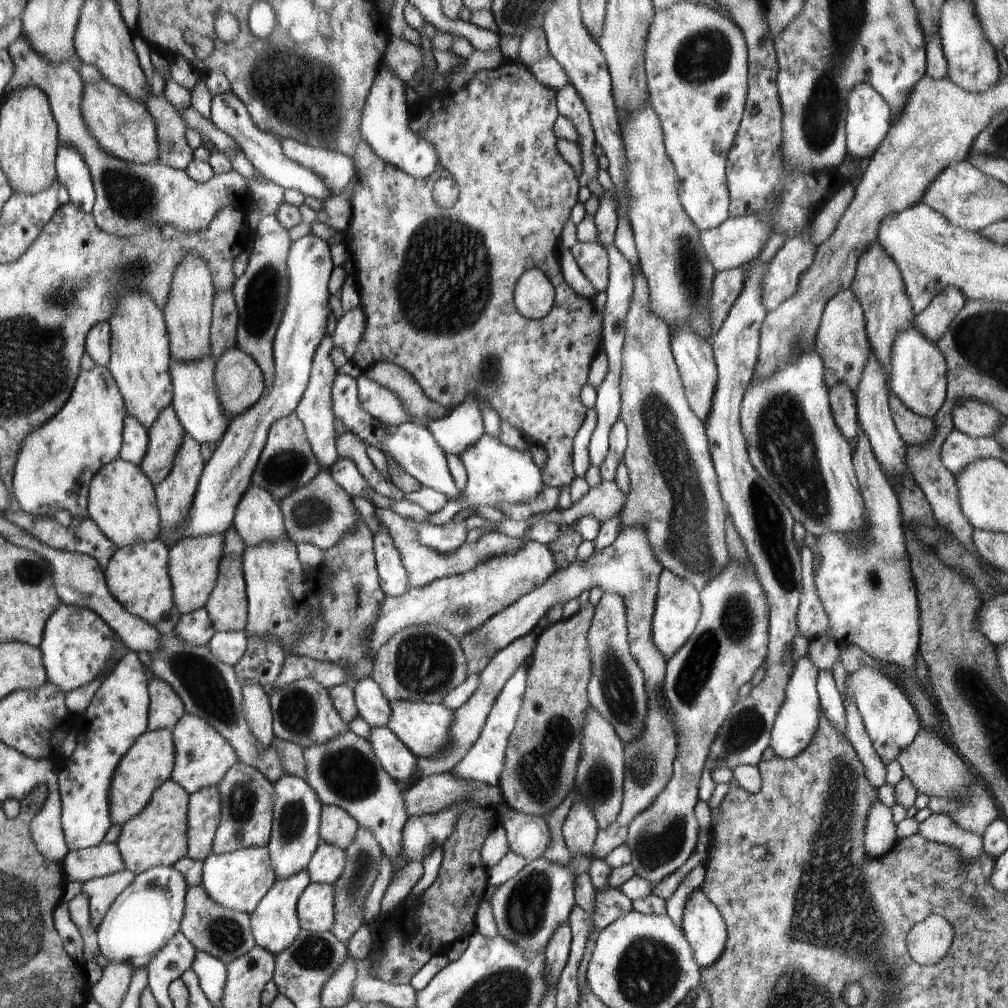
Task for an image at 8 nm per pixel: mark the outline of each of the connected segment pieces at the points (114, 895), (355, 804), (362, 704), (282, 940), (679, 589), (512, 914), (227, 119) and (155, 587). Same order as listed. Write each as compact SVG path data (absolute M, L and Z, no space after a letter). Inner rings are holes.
M124 869L108 878L96 878L82 883L80 894L88 896L88 914L90 914L90 926L94 932L98 930L100 922L114 901L130 886L135 878L130 870Z
M348 729L348 732L338 734L326 744L312 744L308 748L303 748L302 754L306 762L306 774L308 774L306 782L316 791L321 804L332 804L343 808L354 817L359 826L372 832L372 836L375 836L376 842L382 847L384 856L394 864L394 874L392 874L392 880L394 880L404 868L404 864L408 862L406 858L402 858L402 832L404 832L408 814L406 814L406 804L404 804L400 788L374 756L368 739L357 736Z
M372 677L362 678L351 685L358 716L366 720L371 727L384 727L388 724L392 710L390 701Z
M308 869L302 870L302 872L298 872L290 878L275 880L274 886L262 898L256 910L249 915L256 947L268 950L272 956L278 956L280 952L284 952L296 940L296 936L301 929L296 910L297 902L310 883Z
M664 569L657 584L655 598L655 611L652 621L652 640L658 648L658 652L670 660L692 636L701 615L701 602L698 590L686 582L683 578L676 576L673 572Z
M594 853L588 856L571 858L568 866L550 864L544 859L536 859L526 863L526 866L500 884L492 896L485 900L492 908L492 914L498 927L498 936L514 942L524 952L542 952L546 954L546 946L562 922L568 922L574 903L574 888L578 874L586 874L592 866Z
M230 90L213 95L211 100L210 120L224 134L228 134L230 138L234 138L239 148L248 158L248 162L260 172L264 178L268 178L274 184L281 186L283 189L294 189L301 192L305 197L312 197L320 202L325 201L330 196L328 186L324 184L324 180L320 176L316 176L312 170L302 168L297 162L292 162L290 158L286 158L282 154L280 148L280 139L271 135L269 132L264 133L258 127L254 126L252 118L246 108L246 105Z
M158 539L133 544L121 549L110 557L105 572L105 581L110 594L130 614L154 626L161 635L169 635L180 620L180 612L172 598L172 583L168 576L169 547Z

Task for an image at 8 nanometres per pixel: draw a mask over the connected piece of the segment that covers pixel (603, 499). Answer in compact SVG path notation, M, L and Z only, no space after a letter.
M602 480L600 484L590 487L590 490L570 508L554 509L538 516L547 521L567 526L576 519L590 516L603 523L620 513L625 504L624 494L614 480Z

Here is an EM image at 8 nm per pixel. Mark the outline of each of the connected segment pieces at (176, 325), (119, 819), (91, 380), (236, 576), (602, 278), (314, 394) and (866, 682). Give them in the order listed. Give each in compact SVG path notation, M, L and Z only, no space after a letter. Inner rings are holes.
M186 254L182 262L176 266L168 302L162 308L171 358L178 362L194 362L202 360L204 356L211 356L210 326L212 318L212 304L216 288L212 282L210 268L200 254Z
M171 729L146 731L140 735L114 770L108 790L110 822L124 826L127 820L142 812L150 802L154 790L171 779L172 768L174 768L174 738Z
M108 367L81 369L62 410L22 440L12 473L12 490L20 508L33 515L64 509L72 518L87 521L89 483L104 464L119 457L124 416L124 401Z
M232 525L224 533L224 544L222 544L222 558L218 566L218 578L216 586L206 601L206 612L212 621L212 628L215 631L244 631L248 624L248 604L246 583L242 574L242 554L245 544L238 536L236 528Z
M577 240L572 246L571 253L578 268L594 286L596 293L606 292L610 268L607 250L601 244Z
M326 333L324 340L318 346L312 361L311 375L302 400L298 403L295 413L304 425L314 458L318 460L321 470L329 471L332 464L339 459L334 430L334 411L332 410L332 384L337 377L337 368L330 359L330 351L334 348L333 336Z
M860 666L856 672L847 674L847 676L850 696L860 712L860 718L864 722L864 728L868 732L876 754L886 762L896 760L900 750L908 748L914 742L921 728L920 718L914 706L910 704L903 689L874 666Z

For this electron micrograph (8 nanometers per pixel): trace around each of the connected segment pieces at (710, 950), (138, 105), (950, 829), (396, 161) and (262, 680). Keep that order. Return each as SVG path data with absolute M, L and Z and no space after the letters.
M700 888L684 904L682 930L700 968L718 962L727 942L727 929L720 911Z
M104 79L94 84L85 83L82 90L82 102L80 102L80 114L88 132L96 138L98 146L104 152L124 162L141 165L158 161L158 136L156 136L154 118L150 116L147 106L138 100L132 100L120 88L108 84Z
M931 814L920 823L918 830L920 836L924 836L926 840L956 848L960 852L962 864L976 860L984 850L983 837L960 828L945 814Z
M381 66L371 85L371 91L366 96L366 106L362 110L360 119L360 136L372 148L372 152L390 164L424 180L438 168L438 152L434 144L410 128L410 109L406 104L406 85L398 80L386 66Z
M268 636L247 637L246 652L240 662L233 666L236 676L242 683L256 682L270 696L275 691L274 686L282 670L284 652L278 640L270 640Z

